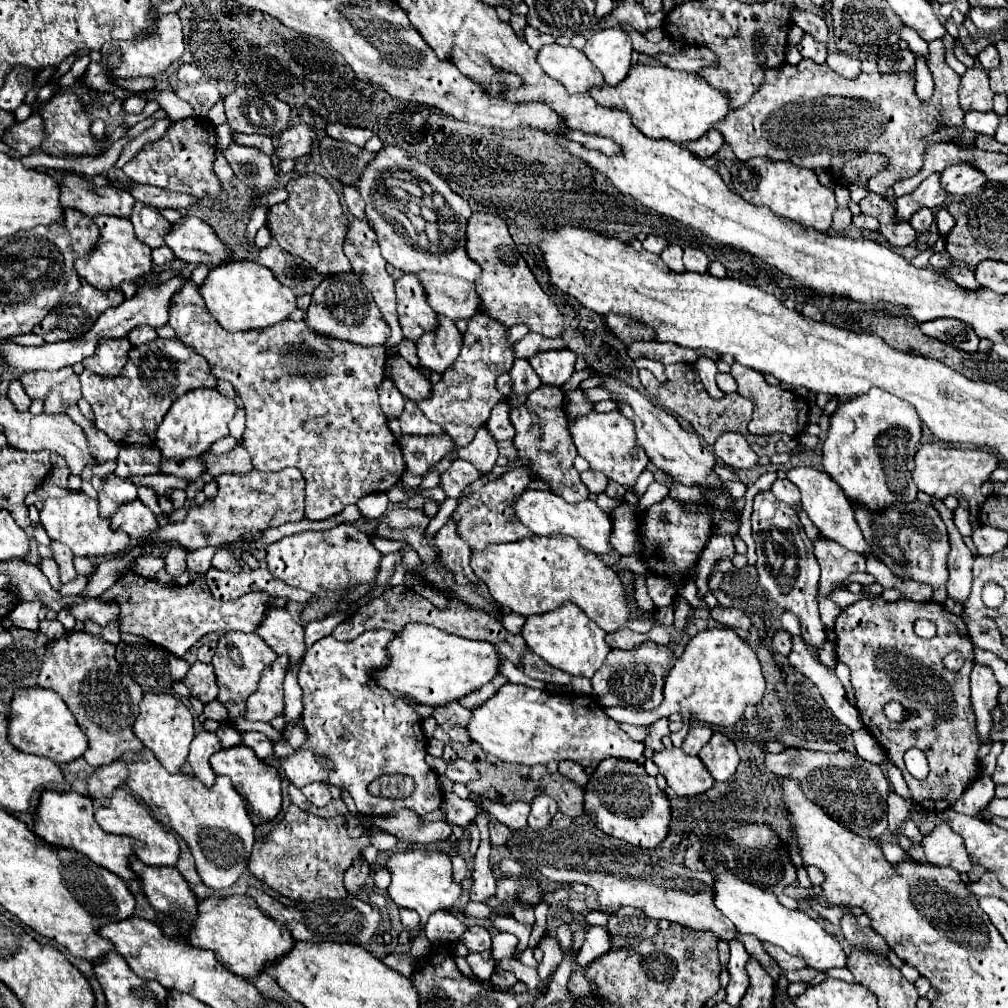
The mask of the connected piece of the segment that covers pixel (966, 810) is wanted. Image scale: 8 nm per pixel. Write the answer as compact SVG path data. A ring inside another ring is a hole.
M982 774L978 780L972 782L972 786L960 796L960 800L954 802L954 810L962 814L970 814L976 818L986 818L988 804L994 798L994 782L988 774Z

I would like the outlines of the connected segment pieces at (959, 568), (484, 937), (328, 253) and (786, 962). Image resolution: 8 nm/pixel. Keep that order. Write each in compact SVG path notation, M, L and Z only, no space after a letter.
M937 498L936 510L945 522L948 534L950 534L950 546L952 546L952 550L948 554L948 572L950 572L950 580L946 584L948 596L952 600L958 600L960 604L964 604L964 600L968 600L968 592L972 588L974 556L968 550L968 546L962 542L962 534L954 526L953 511L949 510L943 501Z
M474 924L474 926L470 926L470 928L462 934L462 942L468 946L468 950L472 950L472 952L482 952L482 950L491 948L492 937L484 926Z
M306 174L302 178L292 180L286 190L290 194L288 200L268 208L268 228L276 236L278 244L288 254L306 260L322 274L350 272L352 268L342 248L344 236L348 232L348 218L332 186L318 174Z
M764 942L764 950L776 960L776 964L778 964L782 970L798 970L798 968L804 968L804 966L806 966L806 962L804 962L802 958L784 952L780 946L774 946L774 944Z

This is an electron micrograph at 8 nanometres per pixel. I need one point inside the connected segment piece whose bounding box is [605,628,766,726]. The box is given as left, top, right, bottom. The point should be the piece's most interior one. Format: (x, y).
(718, 675)

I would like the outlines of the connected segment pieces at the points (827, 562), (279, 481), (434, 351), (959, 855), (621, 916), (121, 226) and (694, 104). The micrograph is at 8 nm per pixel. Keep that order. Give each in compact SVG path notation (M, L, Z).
M818 536L814 540L814 556L820 566L820 580L818 580L818 610L822 624L826 628L832 628L836 622L836 616L840 616L842 606L838 606L830 594L844 588L844 580L854 572L866 570L866 558L858 552L848 552L848 548L840 548L834 540L828 540L826 536Z
M284 468L280 472L252 470L244 476L218 476L218 494L208 498L202 506L192 506L186 520L162 526L154 532L158 542L180 542L186 550L204 546L222 546L238 542L246 536L256 536L272 526L298 522L304 518L304 478L298 468Z
M440 316L438 330L426 332L418 338L418 358L420 366L430 368L438 374L444 374L444 370L456 360L462 348L462 334L454 326L452 320L446 316Z
M938 822L936 828L924 836L922 848L926 854L926 860L936 866L950 866L958 872L968 872L972 866L972 860L964 848L962 836L952 832L948 822Z
M618 908L610 922L606 924L612 936L612 948L628 946L626 940L644 940L652 938L658 932L658 922L648 918L638 908Z
M96 216L94 222L98 224L102 238L96 252L92 252L88 258L76 260L76 270L82 278L86 278L94 288L108 292L112 288L120 288L122 282L134 282L152 272L152 248L136 240L128 220L118 216Z
M632 66L620 86L604 86L590 90L592 98L608 108L626 110L632 124L650 138L666 138L678 144L704 136L718 120L724 120L730 104L728 92L716 92L698 74L672 70L668 66Z

